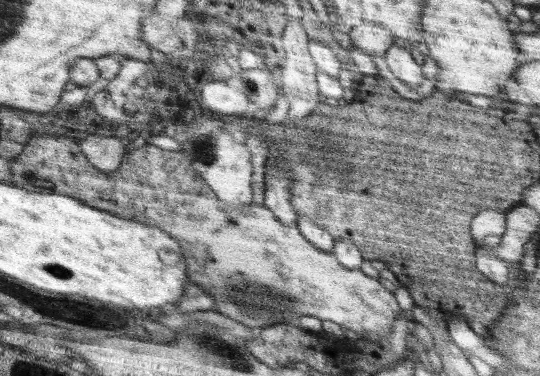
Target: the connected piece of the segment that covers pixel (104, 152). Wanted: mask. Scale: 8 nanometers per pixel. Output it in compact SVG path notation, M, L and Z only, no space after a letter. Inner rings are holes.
M82 135L80 145L96 170L109 173L120 168L126 154L122 142L123 139L114 137Z

